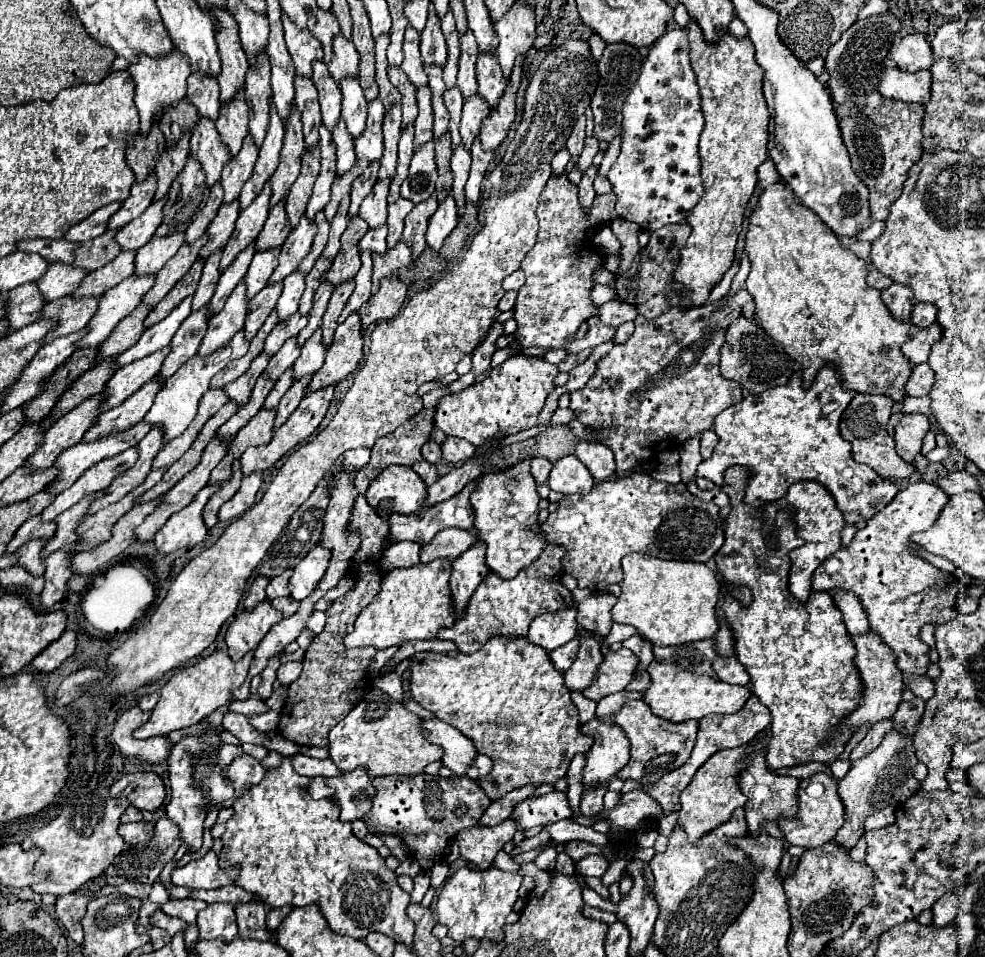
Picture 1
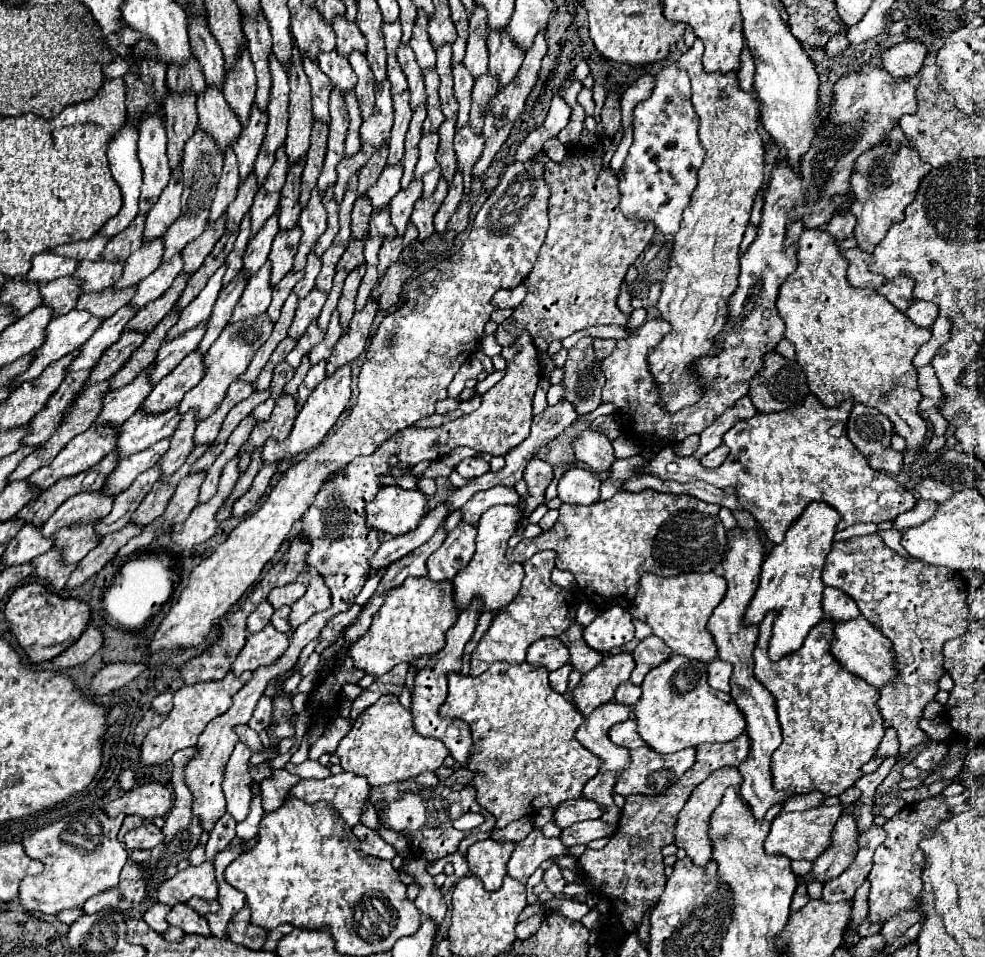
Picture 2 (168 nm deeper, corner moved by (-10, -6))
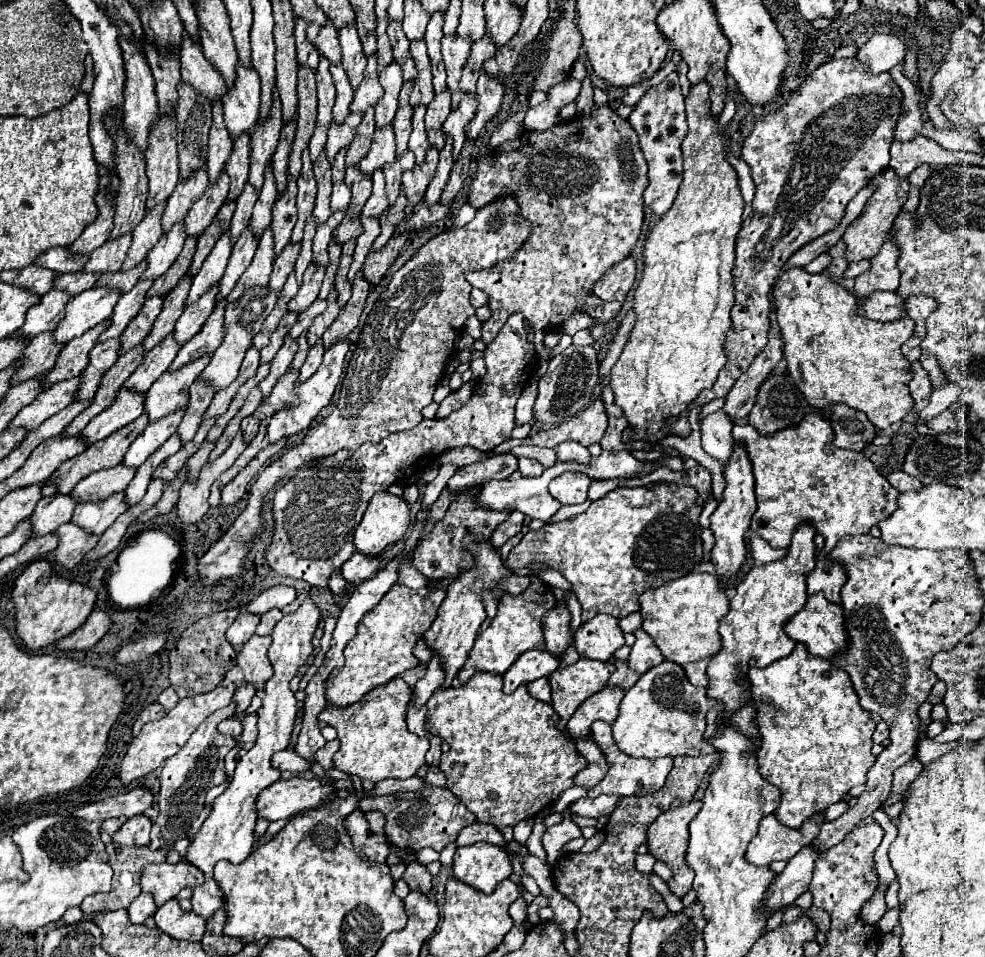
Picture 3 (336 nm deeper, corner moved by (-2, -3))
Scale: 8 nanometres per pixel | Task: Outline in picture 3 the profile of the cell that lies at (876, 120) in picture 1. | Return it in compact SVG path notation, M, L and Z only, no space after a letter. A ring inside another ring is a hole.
M883 170L879 176L875 176L873 180L869 180L869 184L875 188L873 196L867 200L863 212L859 214L857 220L853 220L845 234L843 234L843 242L847 244L845 248L845 260L847 262L859 262L859 260L867 260L873 258L879 248L883 246L883 242L889 236L889 230L893 228L893 222L897 218L897 214L901 212L903 202L907 200L907 192L909 192L909 182L907 178L899 178L893 170Z

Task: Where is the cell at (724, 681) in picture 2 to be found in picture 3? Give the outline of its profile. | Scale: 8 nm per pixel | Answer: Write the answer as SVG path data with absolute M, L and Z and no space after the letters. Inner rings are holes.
M707 658L697 660L697 662L683 664L683 670L687 672L687 678L689 678L689 682L691 682L693 686L703 686L703 688L707 686L707 674L705 674L707 664L709 664L709 660L707 660Z

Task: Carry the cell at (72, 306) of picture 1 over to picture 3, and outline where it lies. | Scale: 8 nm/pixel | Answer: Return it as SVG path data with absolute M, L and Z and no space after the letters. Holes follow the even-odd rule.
M145 260L141 264L137 264L135 268L127 270L127 272L123 272L123 270L109 272L109 274L105 274L105 286L107 288L117 288L117 290L121 290L121 294L125 294L139 282L139 278L143 274L143 268L147 268Z

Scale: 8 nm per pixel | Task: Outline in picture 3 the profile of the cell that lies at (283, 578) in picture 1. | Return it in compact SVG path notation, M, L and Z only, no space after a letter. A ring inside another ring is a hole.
M273 586L273 588L261 592L259 596L255 596L249 602L247 612L261 616L261 614L265 614L271 608L279 608L281 610L281 608L289 606L293 600L295 600L295 590L293 588L289 588L289 586Z

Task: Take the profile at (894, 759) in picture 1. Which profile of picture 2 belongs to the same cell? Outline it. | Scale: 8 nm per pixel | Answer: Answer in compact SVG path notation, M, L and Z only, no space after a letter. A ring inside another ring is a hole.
M849 811L839 817L833 829L833 845L823 855L819 855L819 859L813 861L813 869L811 873L805 875L805 879L815 877L821 883L825 883L825 881L839 877L851 865L851 859L857 847L857 839L859 839L857 819L853 811Z

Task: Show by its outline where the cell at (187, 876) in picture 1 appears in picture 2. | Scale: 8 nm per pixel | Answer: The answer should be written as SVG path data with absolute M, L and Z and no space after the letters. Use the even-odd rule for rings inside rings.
M205 861L197 867L187 867L185 871L179 871L175 877L163 881L157 897L161 903L165 903L169 907L173 907L177 903L185 903L191 897L217 899L213 863Z

